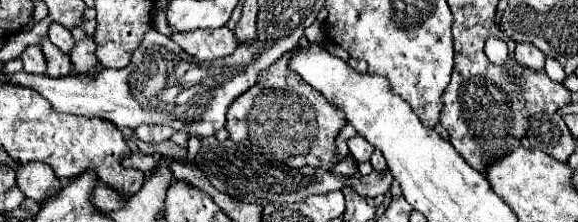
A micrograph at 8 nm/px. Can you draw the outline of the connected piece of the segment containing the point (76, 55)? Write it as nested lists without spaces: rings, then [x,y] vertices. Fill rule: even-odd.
[[[89,36],[85,40],[81,40],[81,42],[77,42],[69,56],[71,56],[71,62],[73,62],[77,74],[91,72],[99,62],[97,56],[95,56],[95,42]]]

